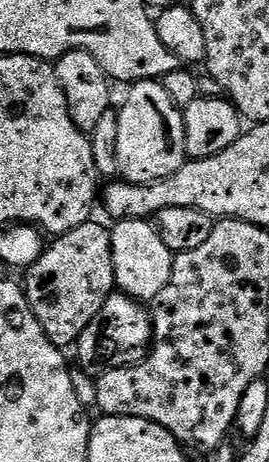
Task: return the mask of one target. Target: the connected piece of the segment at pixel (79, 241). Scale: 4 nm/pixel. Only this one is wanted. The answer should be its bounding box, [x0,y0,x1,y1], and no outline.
[23,220,116,347]

